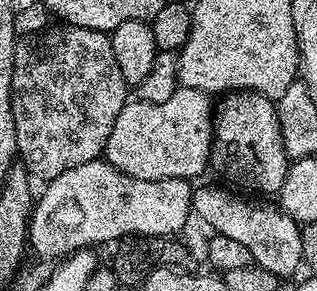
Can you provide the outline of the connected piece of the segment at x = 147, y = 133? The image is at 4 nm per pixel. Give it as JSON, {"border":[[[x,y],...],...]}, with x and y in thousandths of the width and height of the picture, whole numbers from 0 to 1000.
{"border":[[[568,299],[562,313],[546,320],[546,333],[533,333],[533,347],[508,347],[505,354],[404,347],[382,375],[382,388],[369,388],[369,416],[356,416],[356,443],[325,505],[325,533],[334,557],[356,564],[369,584],[394,595],[410,615],[615,622],[615,612],[666,560],[666,481],[675,471],[669,330],[647,313]]]}

